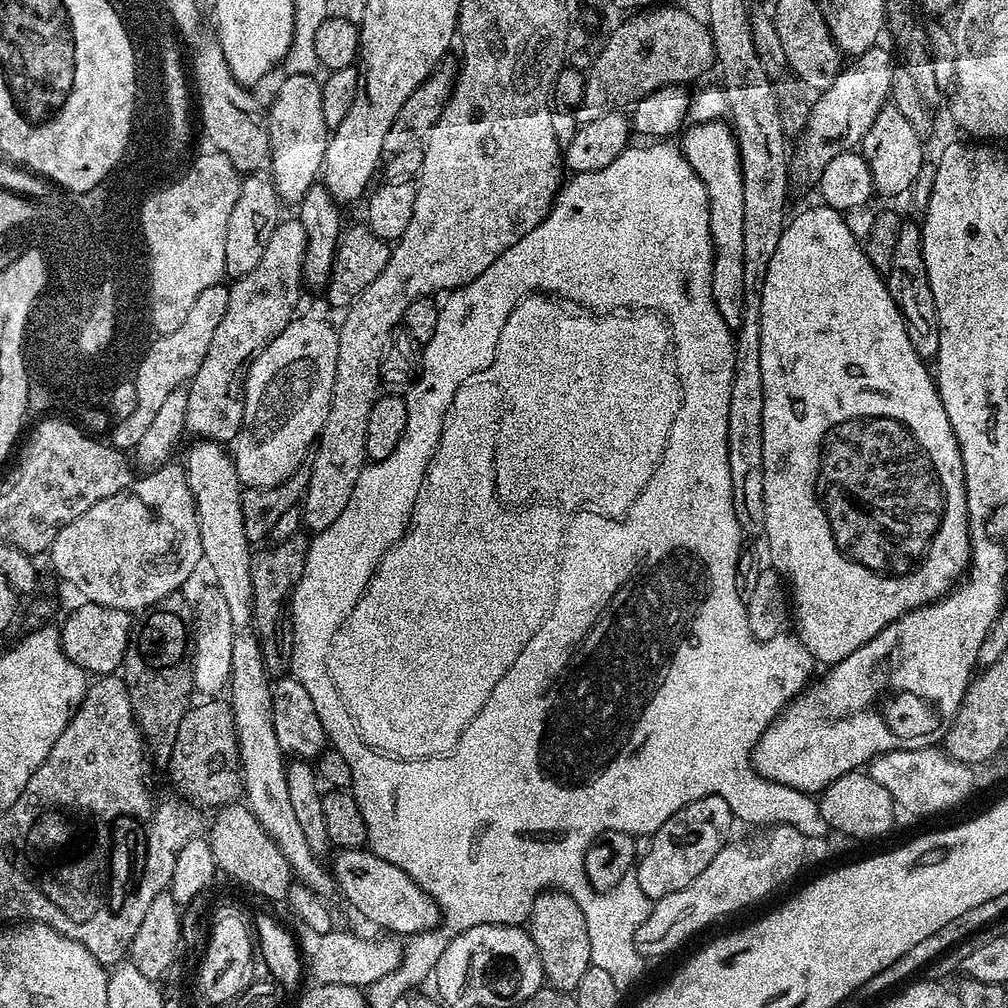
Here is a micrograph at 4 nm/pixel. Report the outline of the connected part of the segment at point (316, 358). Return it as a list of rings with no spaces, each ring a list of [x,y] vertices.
[[[302,316],[288,323],[286,330],[282,330],[282,334],[278,334],[278,338],[274,338],[274,342],[270,342],[270,346],[266,346],[262,354],[258,354],[248,371],[244,387],[242,426],[230,448],[232,461],[238,470],[238,478],[245,489],[270,488],[290,479],[298,470],[299,464],[313,451],[326,422],[326,414],[330,410],[340,338],[337,329],[331,328],[326,321]]]

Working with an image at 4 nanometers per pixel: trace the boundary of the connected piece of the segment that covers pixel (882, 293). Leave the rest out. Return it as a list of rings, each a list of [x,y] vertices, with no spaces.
[[[827,206],[820,208],[808,208],[791,217],[785,223],[782,242],[774,250],[770,258],[770,270],[766,270],[764,289],[760,297],[760,325],[762,326],[762,390],[764,391],[764,405],[762,406],[762,474],[764,475],[764,531],[763,539],[768,539],[768,552],[772,555],[771,567],[775,568],[784,577],[787,587],[790,589],[790,604],[794,609],[794,632],[800,641],[810,650],[810,654],[824,666],[831,666],[841,661],[844,656],[854,654],[858,646],[870,642],[874,634],[878,634],[890,622],[894,622],[902,614],[906,614],[915,608],[922,608],[925,604],[933,604],[943,596],[948,595],[956,587],[958,581],[967,573],[972,558],[972,539],[968,537],[968,507],[966,506],[966,490],[964,489],[964,467],[962,466],[962,454],[958,446],[958,438],[950,426],[950,418],[946,416],[946,410],[942,406],[940,392],[936,388],[936,382],[929,365],[914,350],[914,346],[908,337],[908,325],[904,323],[904,315],[898,310],[894,298],[890,294],[885,277],[870,262],[870,258],[864,253],[861,241],[850,234],[850,226],[846,226],[844,217],[838,210]]]

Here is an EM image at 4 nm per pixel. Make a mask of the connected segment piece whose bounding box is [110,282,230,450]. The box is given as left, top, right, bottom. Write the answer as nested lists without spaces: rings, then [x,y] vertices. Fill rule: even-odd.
[[[221,282],[210,286],[207,290],[202,290],[190,306],[186,318],[179,327],[179,332],[175,336],[169,336],[168,340],[162,340],[156,344],[144,360],[144,365],[140,370],[138,387],[140,399],[134,407],[134,412],[129,417],[117,419],[116,429],[112,432],[110,443],[117,450],[135,450],[138,442],[142,439],[142,434],[149,429],[150,422],[154,420],[154,414],[161,409],[162,402],[169,397],[172,390],[185,387],[196,375],[198,366],[202,366],[202,358],[206,358],[206,350],[210,350],[210,341],[214,339],[214,330],[218,322],[222,322],[222,317],[226,315],[226,306],[230,302],[228,293],[229,285]]]

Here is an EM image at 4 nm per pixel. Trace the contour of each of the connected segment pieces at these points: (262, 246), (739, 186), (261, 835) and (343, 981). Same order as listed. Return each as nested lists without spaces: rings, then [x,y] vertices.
[[[248,174],[241,179],[238,202],[234,202],[234,211],[230,213],[230,222],[226,226],[224,270],[229,277],[245,276],[254,270],[254,266],[258,266],[274,230],[281,222],[280,208],[282,201],[267,175]]]
[[[698,122],[687,129],[688,137],[682,140],[684,157],[690,162],[694,174],[702,178],[710,206],[710,234],[712,235],[712,277],[710,290],[714,294],[714,306],[726,322],[726,326],[739,330],[744,321],[744,246],[742,228],[744,182],[740,169],[740,151],[736,145],[735,131],[724,122]]]
[[[235,802],[223,805],[212,820],[212,829],[206,833],[208,845],[214,850],[216,867],[232,880],[237,880],[244,888],[265,896],[268,900],[283,901],[294,883],[292,868],[286,862],[282,850],[262,830],[258,818],[248,809],[247,803]]]
[[[333,930],[315,937],[316,945],[312,948],[312,953],[307,953],[306,968],[312,971],[313,981],[316,984],[337,984],[338,986],[354,986],[364,990],[374,982],[386,978],[386,974],[401,971],[404,962],[404,949],[401,941],[396,938],[384,938],[388,940],[367,940],[364,936],[355,936],[352,932],[339,932]]]

